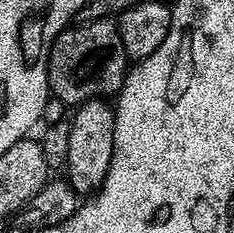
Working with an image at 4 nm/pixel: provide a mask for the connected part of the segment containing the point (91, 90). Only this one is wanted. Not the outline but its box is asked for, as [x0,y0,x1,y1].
[48,19,128,106]

